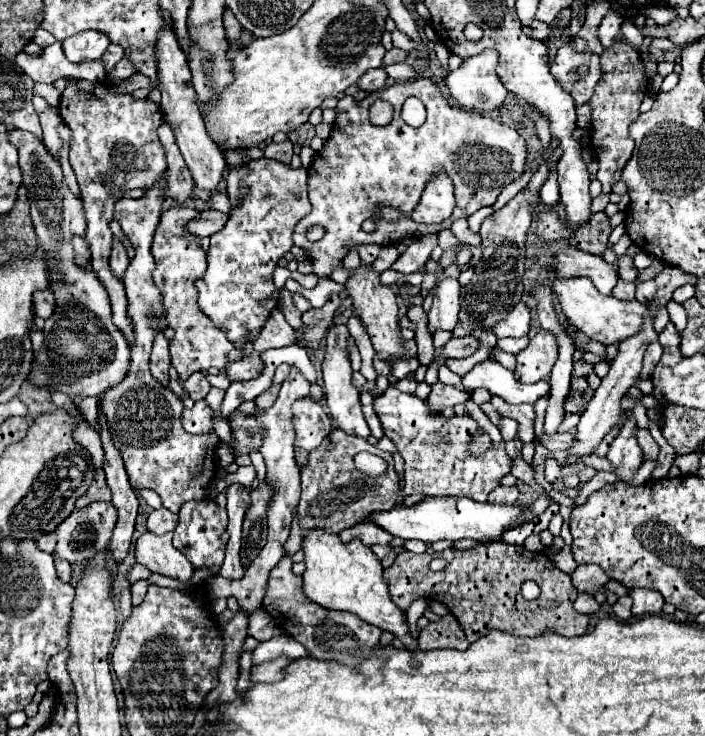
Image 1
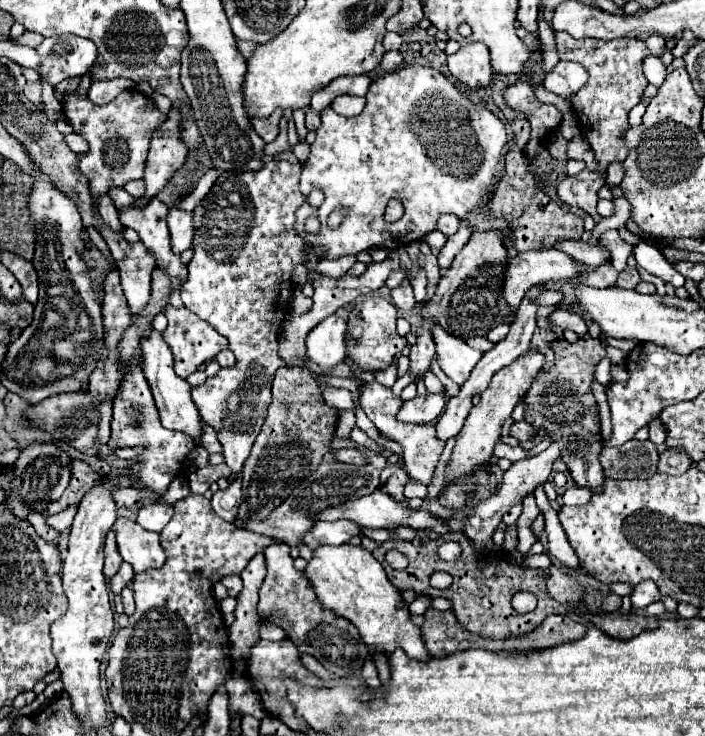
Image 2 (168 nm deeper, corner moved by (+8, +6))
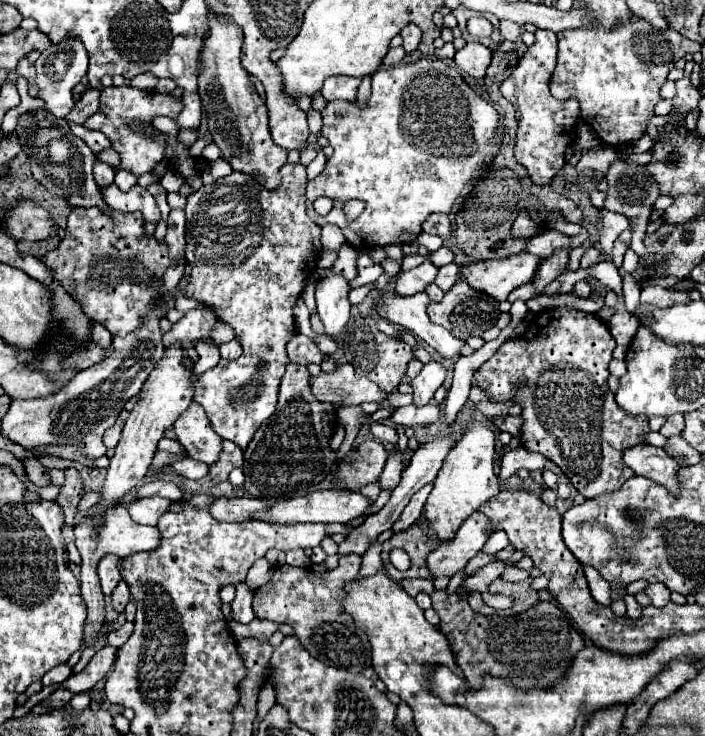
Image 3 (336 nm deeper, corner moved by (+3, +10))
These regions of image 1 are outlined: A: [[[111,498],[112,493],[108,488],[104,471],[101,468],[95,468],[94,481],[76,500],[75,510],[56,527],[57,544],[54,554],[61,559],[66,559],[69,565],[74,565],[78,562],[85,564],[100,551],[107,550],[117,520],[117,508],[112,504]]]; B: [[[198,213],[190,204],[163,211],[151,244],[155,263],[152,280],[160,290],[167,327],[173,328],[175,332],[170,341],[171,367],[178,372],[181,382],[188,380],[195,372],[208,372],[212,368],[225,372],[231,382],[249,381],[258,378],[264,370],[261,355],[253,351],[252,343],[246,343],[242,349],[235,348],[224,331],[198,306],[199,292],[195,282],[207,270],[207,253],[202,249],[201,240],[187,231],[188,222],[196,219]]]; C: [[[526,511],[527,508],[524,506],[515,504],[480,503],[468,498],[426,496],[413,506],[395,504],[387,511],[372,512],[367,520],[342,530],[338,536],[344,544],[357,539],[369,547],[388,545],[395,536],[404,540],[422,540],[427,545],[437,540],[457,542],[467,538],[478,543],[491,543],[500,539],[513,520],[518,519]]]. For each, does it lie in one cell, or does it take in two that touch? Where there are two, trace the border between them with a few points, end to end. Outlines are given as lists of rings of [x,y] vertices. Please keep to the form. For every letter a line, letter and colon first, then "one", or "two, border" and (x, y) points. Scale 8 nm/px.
A: two, border (110, 501), (96, 500), (75, 509)
B: two, border (253, 352), (230, 361), (224, 367), (224, 371)
C: two, border (367, 519), (376, 523), (392, 537)

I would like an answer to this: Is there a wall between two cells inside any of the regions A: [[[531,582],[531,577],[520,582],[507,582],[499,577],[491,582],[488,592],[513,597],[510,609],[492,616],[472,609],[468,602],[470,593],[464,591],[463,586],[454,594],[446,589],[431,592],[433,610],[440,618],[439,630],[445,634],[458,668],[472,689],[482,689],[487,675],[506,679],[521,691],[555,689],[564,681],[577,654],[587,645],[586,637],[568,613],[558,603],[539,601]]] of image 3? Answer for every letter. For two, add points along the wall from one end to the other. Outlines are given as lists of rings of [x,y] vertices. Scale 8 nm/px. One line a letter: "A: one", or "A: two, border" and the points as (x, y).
A: two, border (538, 601), (517, 613), (503, 613)

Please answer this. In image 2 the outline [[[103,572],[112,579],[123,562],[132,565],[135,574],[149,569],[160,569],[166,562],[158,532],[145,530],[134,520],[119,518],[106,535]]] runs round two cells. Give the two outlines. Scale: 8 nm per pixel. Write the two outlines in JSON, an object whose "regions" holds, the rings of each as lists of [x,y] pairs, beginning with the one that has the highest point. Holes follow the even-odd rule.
{"regions":[[[[119,518],[113,523],[118,553],[122,561],[132,565],[135,574],[149,569],[160,569],[166,562],[158,532],[145,530],[134,520]]],[[[110,529],[108,535],[106,535],[105,545],[104,545],[104,555],[105,562],[103,567],[103,572],[106,578],[112,579],[114,573],[119,570],[120,565],[123,564],[122,557],[118,553],[118,545],[116,543],[116,533],[114,530]]]]}

